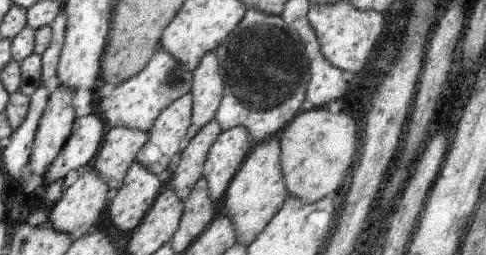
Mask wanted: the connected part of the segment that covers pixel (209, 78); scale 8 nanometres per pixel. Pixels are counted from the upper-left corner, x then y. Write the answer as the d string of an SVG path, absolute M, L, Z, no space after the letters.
M208 52L201 64L193 71L193 124L188 135L182 139L182 148L187 145L216 116L225 96L225 85L220 73L220 63L214 53Z

